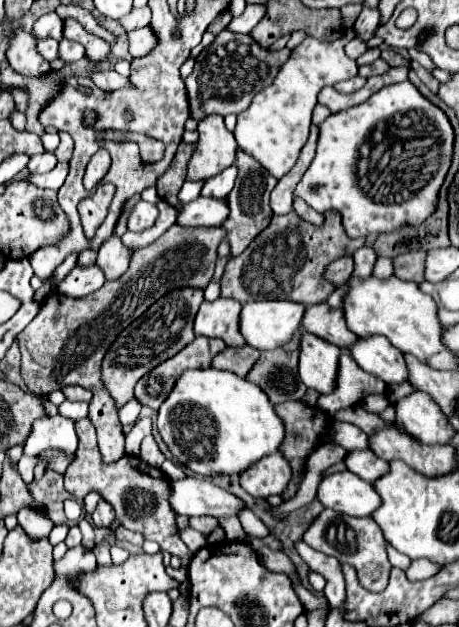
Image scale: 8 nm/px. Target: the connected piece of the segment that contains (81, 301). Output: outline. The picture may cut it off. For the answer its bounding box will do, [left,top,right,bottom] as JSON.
[17,225,225,395]

